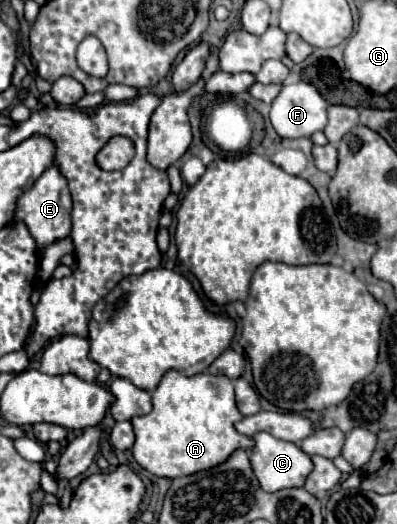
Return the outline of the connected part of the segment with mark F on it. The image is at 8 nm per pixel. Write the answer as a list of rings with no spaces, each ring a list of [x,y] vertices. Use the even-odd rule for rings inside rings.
[[[309,82],[285,84],[271,106],[271,124],[281,138],[309,138],[327,124],[327,102]]]

